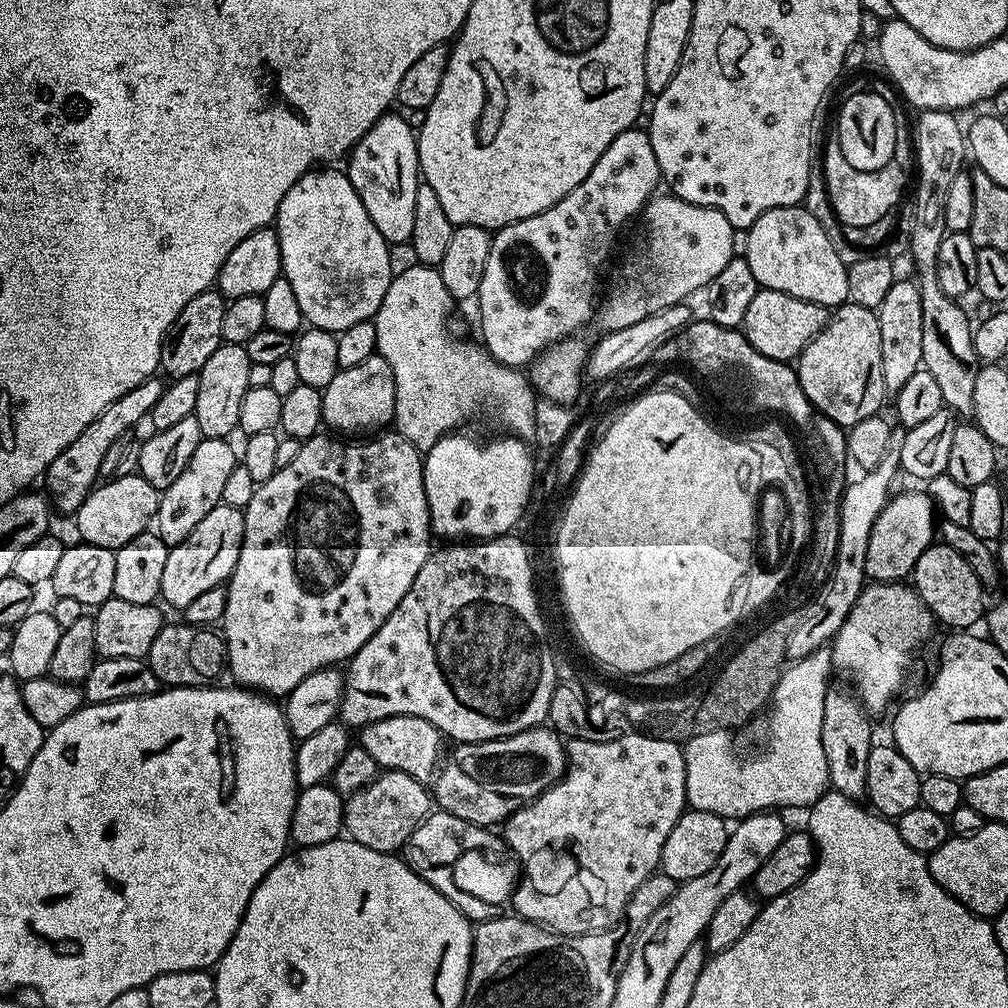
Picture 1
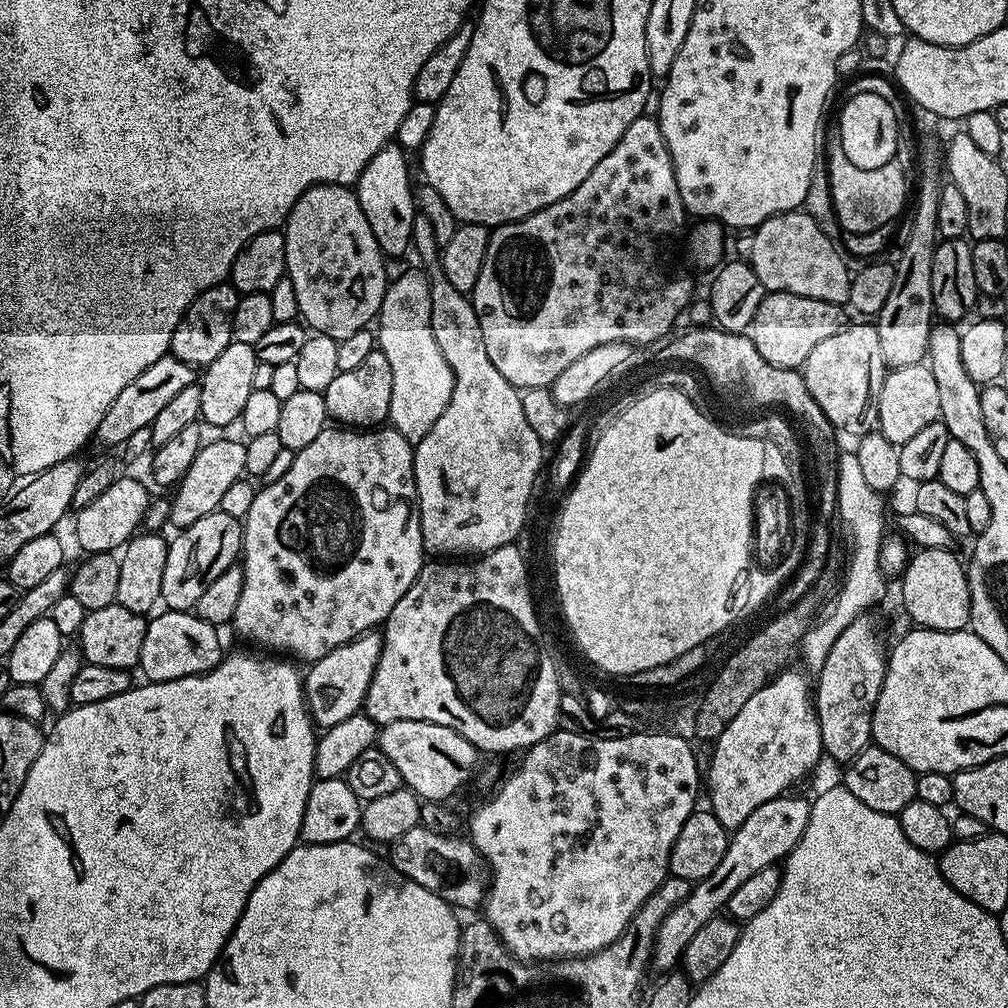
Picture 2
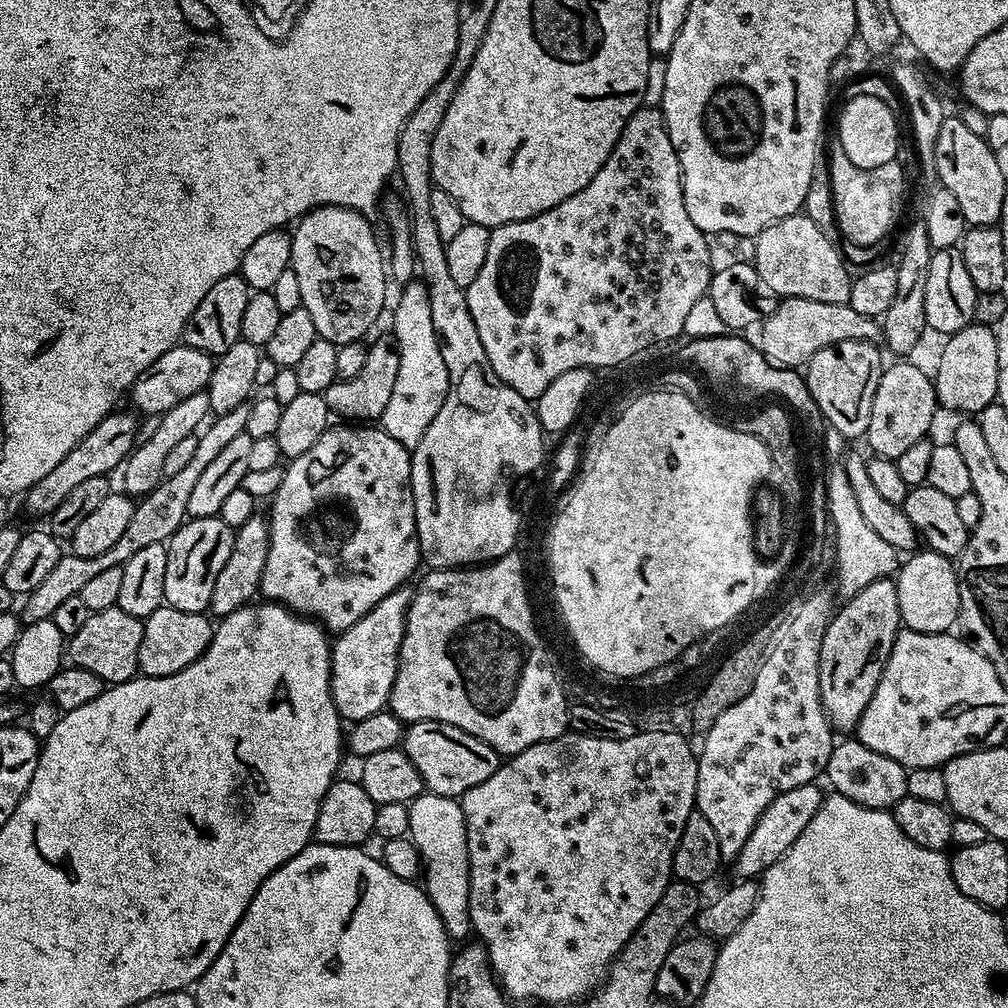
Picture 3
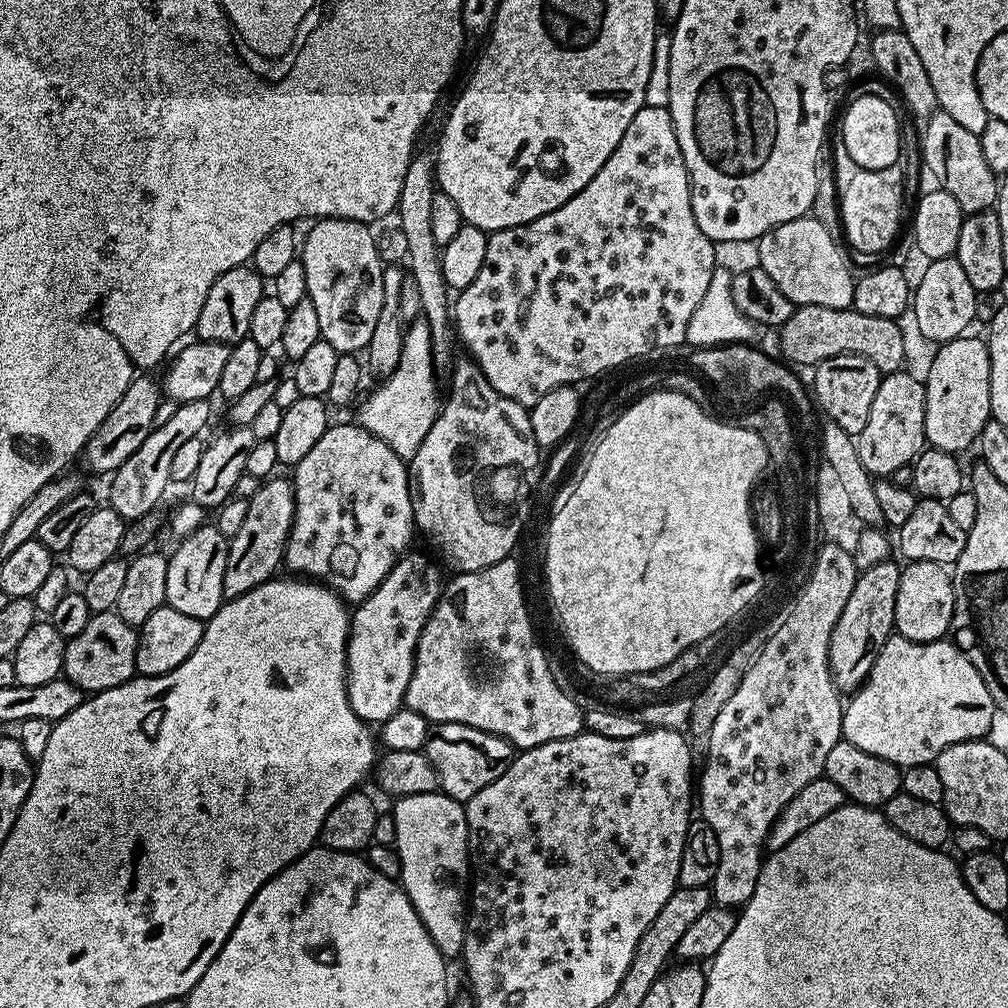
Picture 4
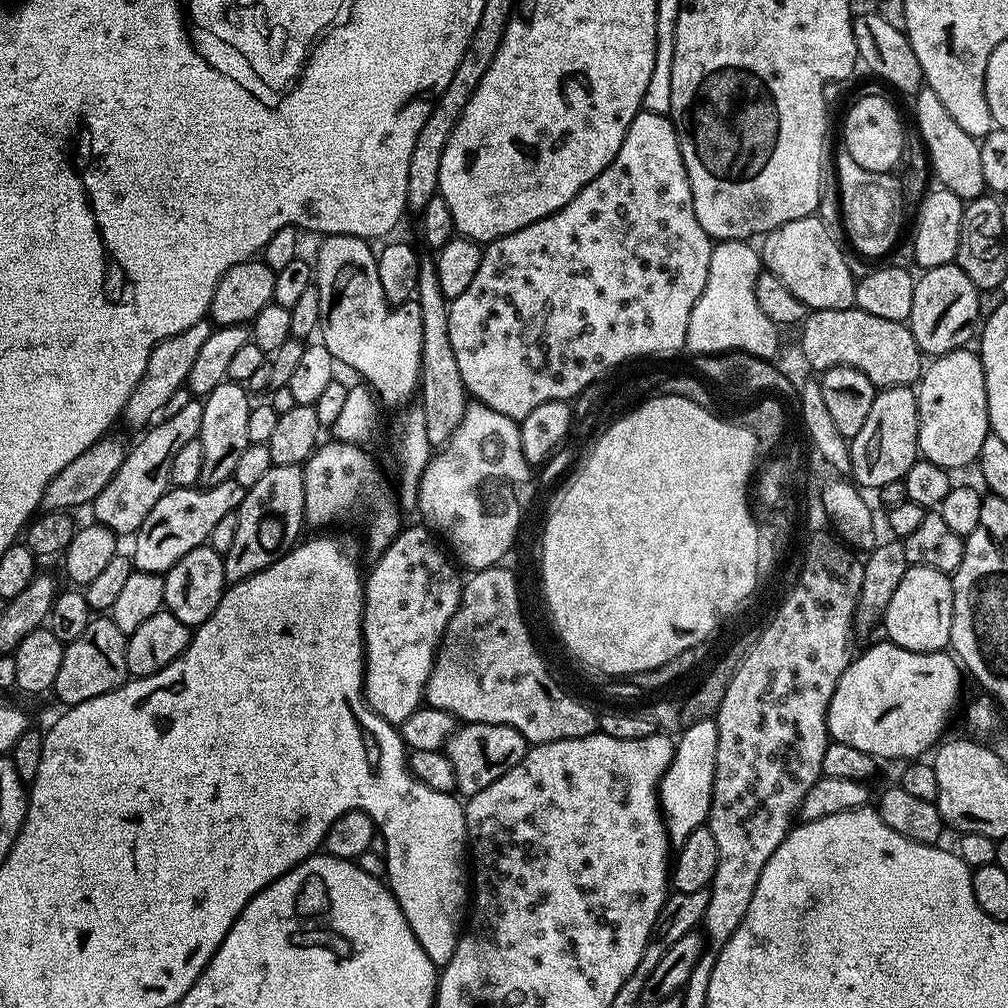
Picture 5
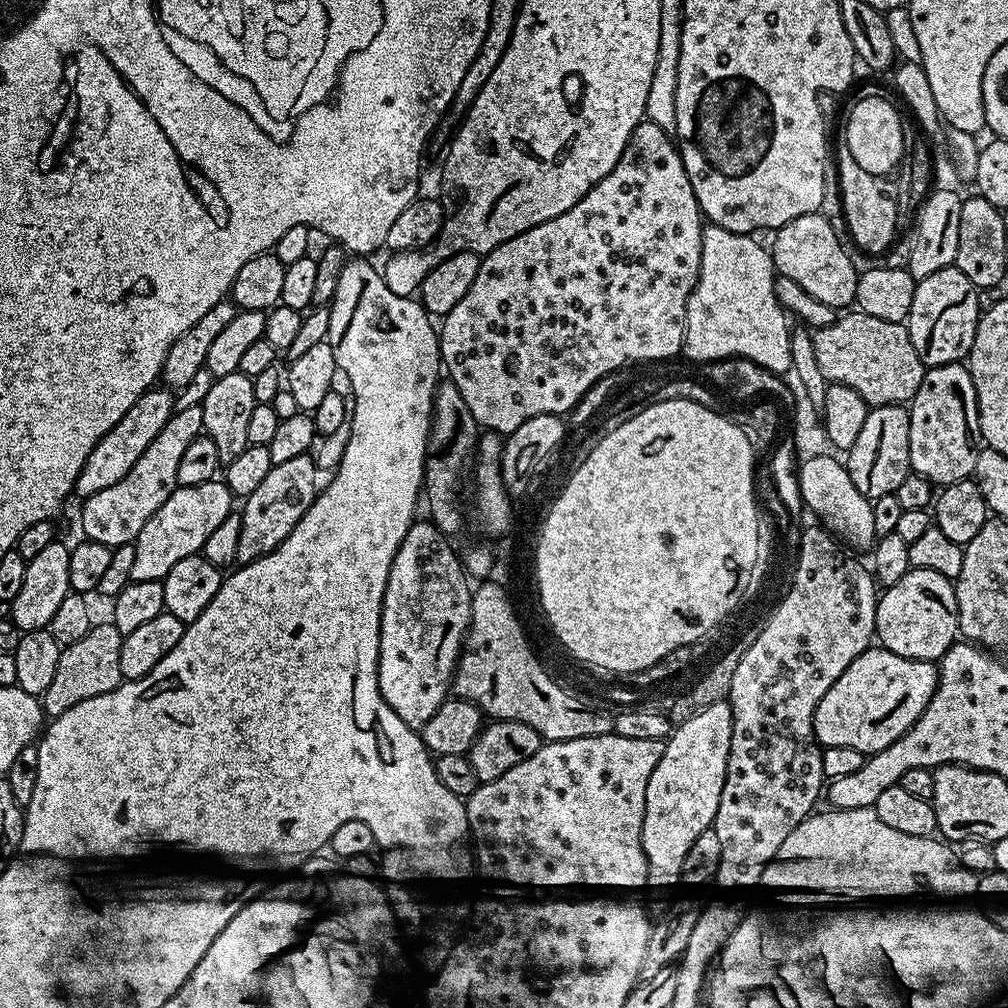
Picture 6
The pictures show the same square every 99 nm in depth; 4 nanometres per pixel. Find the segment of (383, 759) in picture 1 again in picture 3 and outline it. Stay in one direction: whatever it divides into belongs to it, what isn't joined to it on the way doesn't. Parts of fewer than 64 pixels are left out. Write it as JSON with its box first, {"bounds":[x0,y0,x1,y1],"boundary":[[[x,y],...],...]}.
{"bounds":[402,720,502,798],"boundary":[[[437,720],[409,723],[404,730],[402,747],[410,762],[414,762],[418,774],[422,774],[425,789],[433,796],[459,798],[466,790],[478,786],[478,782],[486,782],[486,778],[497,772],[502,763],[500,753],[474,738],[474,734],[466,734],[466,730],[458,730],[458,726]]]}

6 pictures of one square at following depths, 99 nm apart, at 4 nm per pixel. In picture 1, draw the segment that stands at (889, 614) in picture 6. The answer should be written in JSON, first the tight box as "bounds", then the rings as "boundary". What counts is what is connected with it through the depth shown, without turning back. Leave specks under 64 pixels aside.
{"bounds":[911,542,986,630],"boundary":[[[933,542],[924,551],[922,558],[912,567],[911,583],[942,625],[949,624],[952,630],[972,630],[976,623],[981,623],[986,612],[984,604],[984,588],[980,585],[980,572],[970,568],[970,562],[958,552],[943,542]]]}

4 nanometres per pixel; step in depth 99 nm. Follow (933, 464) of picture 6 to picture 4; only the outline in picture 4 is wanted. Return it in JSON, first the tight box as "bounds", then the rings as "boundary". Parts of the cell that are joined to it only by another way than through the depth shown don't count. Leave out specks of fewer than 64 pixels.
{"bounds":[924,334,992,454],"boundary":[[[973,334],[947,340],[935,349],[936,357],[928,364],[924,380],[926,426],[924,439],[933,449],[961,454],[975,445],[980,431],[992,415],[990,406],[990,354],[988,345]]]}

